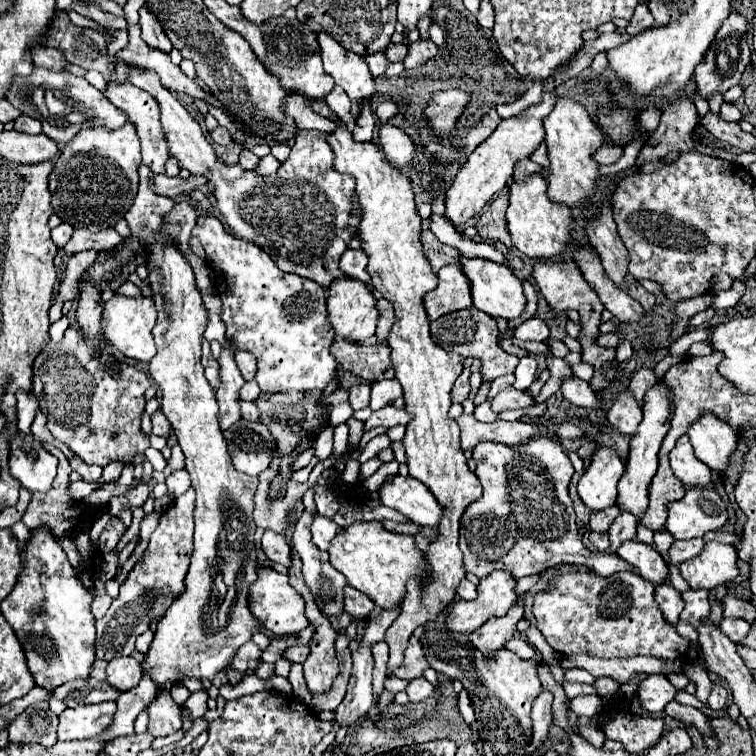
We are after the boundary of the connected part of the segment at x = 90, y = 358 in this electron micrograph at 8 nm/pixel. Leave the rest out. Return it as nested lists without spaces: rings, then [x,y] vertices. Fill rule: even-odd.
[[[69,327],[57,345],[45,345],[35,357],[33,369],[33,393],[39,399],[39,409],[47,417],[47,427],[55,439],[65,441],[67,447],[81,457],[87,465],[105,467],[111,461],[129,463],[135,453],[143,453],[149,447],[149,439],[141,433],[141,411],[145,409],[145,389],[151,387],[151,381],[145,371],[135,365],[119,363],[117,377],[109,373],[107,367],[99,361],[101,353],[91,345],[81,329]]]

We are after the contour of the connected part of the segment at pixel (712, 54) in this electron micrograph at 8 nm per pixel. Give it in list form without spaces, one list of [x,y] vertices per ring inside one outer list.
[[[731,11],[727,21],[721,23],[721,27],[715,35],[715,41],[711,43],[711,47],[707,49],[707,53],[703,57],[703,63],[699,63],[699,67],[693,73],[697,89],[705,99],[713,91],[725,93],[727,89],[731,89],[733,85],[739,83],[745,67],[751,61],[751,47],[749,47],[749,41],[747,41],[747,31],[749,31],[749,21],[739,11]]]

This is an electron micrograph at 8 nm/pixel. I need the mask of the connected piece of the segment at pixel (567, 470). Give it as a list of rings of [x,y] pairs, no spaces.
[[[531,437],[531,441],[525,441],[523,445],[501,445],[501,443],[483,443],[473,449],[473,459],[477,463],[475,475],[483,485],[483,495],[467,505],[463,517],[461,517],[461,535],[459,535],[459,549],[465,555],[465,571],[471,571],[479,579],[485,579],[491,571],[503,569],[509,571],[515,579],[521,579],[525,575],[537,575],[553,565],[559,563],[579,563],[589,567],[591,571],[607,577],[615,571],[633,571],[637,569],[623,561],[615,553],[601,553],[601,551],[589,551],[579,539],[579,531],[575,525],[575,511],[573,503],[569,499],[569,481],[573,475],[573,465],[561,445],[553,441],[551,437]]]

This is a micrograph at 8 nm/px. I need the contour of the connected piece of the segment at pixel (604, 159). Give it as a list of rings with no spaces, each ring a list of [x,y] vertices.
[[[601,145],[601,149],[597,149],[597,151],[593,153],[593,161],[597,161],[599,165],[611,165],[611,163],[615,163],[621,155],[623,155],[623,149],[621,149],[621,147]]]

